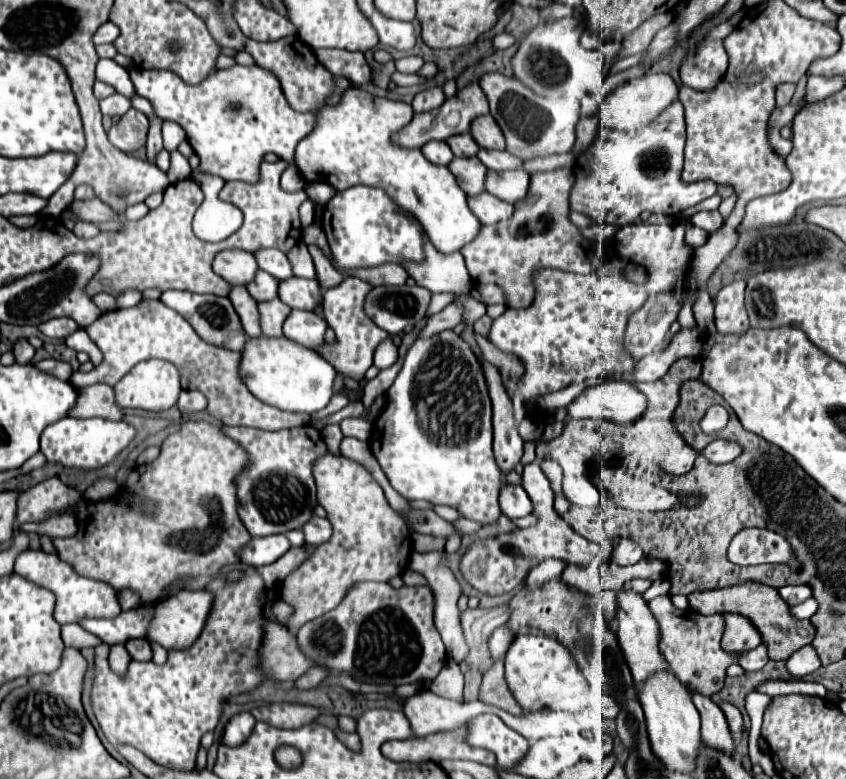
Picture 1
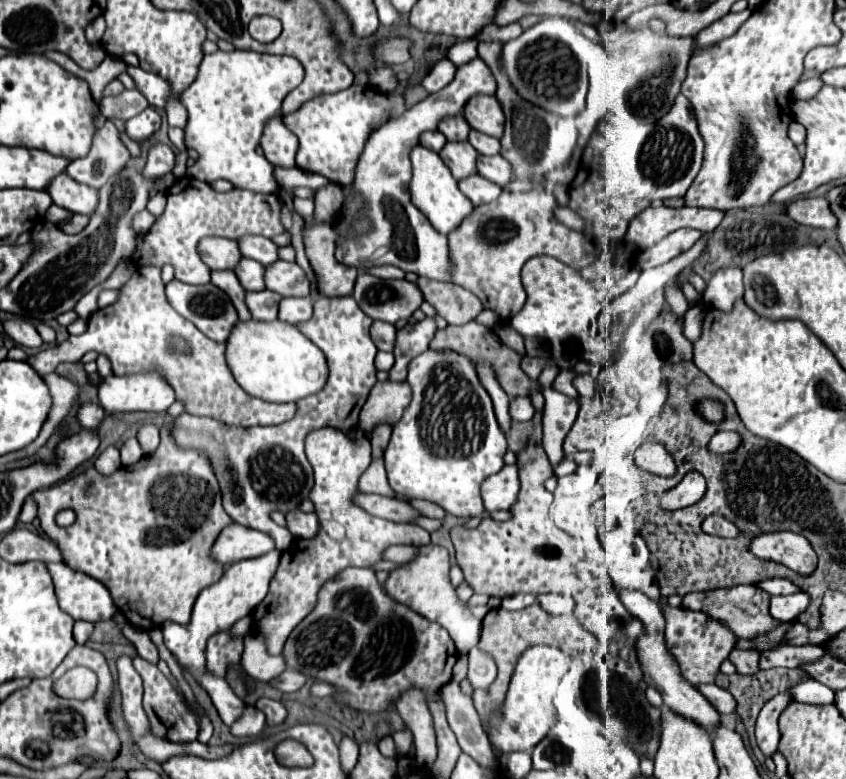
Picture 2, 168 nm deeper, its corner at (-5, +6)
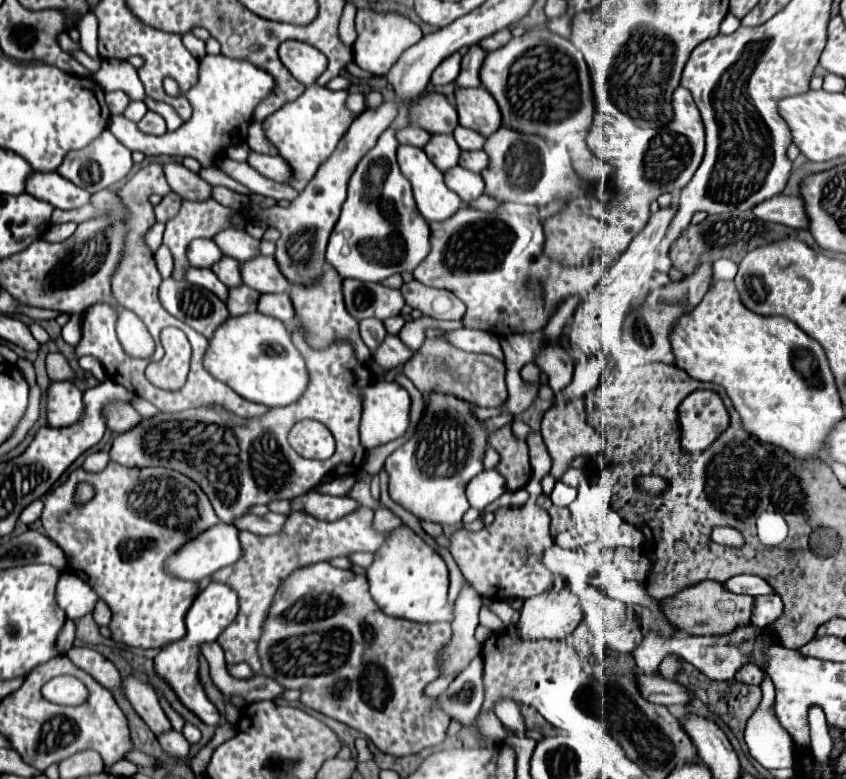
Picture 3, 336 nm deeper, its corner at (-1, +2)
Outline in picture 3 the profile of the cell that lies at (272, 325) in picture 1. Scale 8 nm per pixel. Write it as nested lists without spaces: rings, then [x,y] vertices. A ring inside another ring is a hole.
[[[236,286],[236,290],[228,288],[228,312],[230,316],[240,316],[240,314],[248,314],[248,312],[256,312],[256,304],[258,304],[258,296],[260,292],[248,288],[248,286]]]

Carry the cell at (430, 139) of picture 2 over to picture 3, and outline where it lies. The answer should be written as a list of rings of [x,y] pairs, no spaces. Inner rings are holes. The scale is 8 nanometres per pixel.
[[[404,126],[396,130],[396,138],[400,144],[412,144],[412,146],[424,148],[424,144],[430,140],[430,134],[418,126]]]

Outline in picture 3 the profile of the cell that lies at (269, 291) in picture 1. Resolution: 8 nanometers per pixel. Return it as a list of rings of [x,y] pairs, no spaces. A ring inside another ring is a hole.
[[[222,256],[220,262],[216,266],[212,266],[212,272],[220,278],[220,282],[224,282],[228,288],[232,286],[240,286],[242,278],[240,278],[240,262],[236,262],[234,258]]]

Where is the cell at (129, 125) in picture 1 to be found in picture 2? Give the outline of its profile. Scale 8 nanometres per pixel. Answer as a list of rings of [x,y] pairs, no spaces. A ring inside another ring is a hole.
[[[146,108],[138,116],[126,120],[126,134],[132,140],[146,140],[160,128],[160,114],[154,108]]]

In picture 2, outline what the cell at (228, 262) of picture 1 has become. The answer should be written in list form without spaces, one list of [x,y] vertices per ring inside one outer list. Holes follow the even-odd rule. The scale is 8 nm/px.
[[[204,238],[198,252],[210,270],[234,270],[242,260],[238,242],[230,238]]]

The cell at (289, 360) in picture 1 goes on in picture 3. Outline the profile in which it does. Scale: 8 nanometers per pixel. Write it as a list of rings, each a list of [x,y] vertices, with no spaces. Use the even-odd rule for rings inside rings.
[[[258,312],[242,314],[240,318],[230,316],[228,322],[224,322],[224,326],[220,326],[208,340],[202,364],[214,378],[230,386],[236,394],[268,408],[296,402],[308,384],[304,358],[294,348],[288,328],[280,320]]]

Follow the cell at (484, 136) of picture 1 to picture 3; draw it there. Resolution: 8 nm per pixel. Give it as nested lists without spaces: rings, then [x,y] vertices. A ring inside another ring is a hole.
[[[484,86],[472,90],[456,90],[456,110],[462,126],[480,132],[482,136],[494,134],[502,126],[496,100]]]

